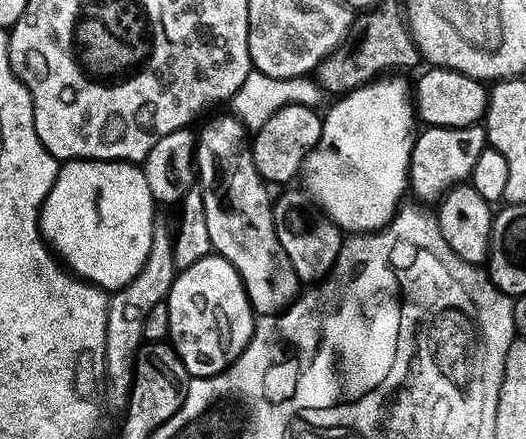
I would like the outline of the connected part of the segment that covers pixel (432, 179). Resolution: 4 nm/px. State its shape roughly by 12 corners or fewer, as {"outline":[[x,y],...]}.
{"outline":[[482,125],[416,135],[409,190],[436,207],[470,181],[488,147]]}

